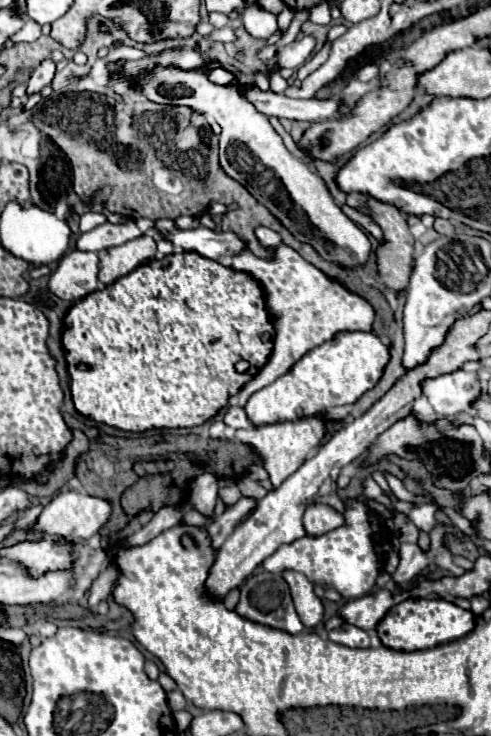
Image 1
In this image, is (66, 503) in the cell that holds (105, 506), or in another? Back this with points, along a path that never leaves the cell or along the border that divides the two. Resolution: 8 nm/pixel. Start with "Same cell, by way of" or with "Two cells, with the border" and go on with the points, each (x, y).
Same cell, by way of (85, 503)

